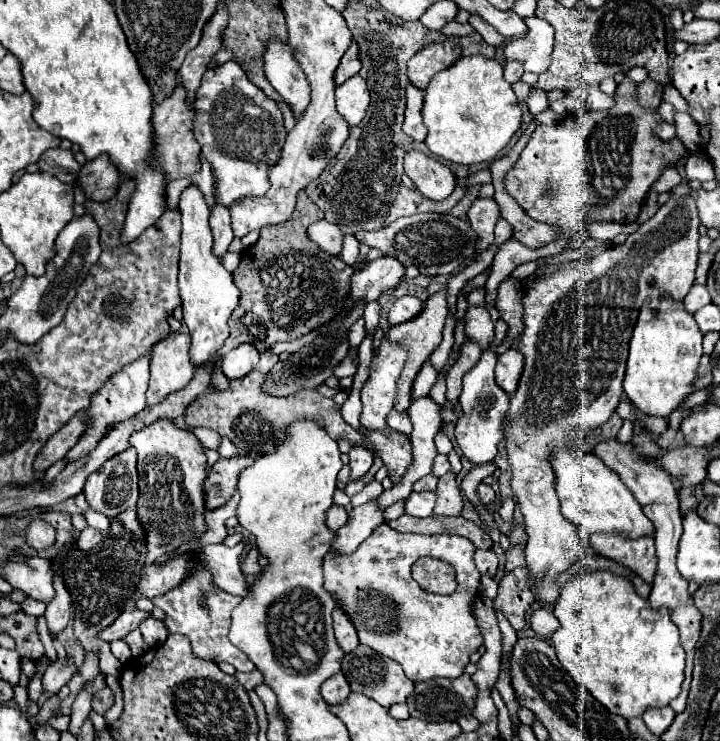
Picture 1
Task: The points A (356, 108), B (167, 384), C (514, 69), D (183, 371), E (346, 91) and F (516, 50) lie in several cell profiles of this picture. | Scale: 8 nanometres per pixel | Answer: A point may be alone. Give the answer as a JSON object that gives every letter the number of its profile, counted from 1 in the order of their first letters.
{"A":1,"B":2,"C":3,"D":2,"E":1,"F":4}

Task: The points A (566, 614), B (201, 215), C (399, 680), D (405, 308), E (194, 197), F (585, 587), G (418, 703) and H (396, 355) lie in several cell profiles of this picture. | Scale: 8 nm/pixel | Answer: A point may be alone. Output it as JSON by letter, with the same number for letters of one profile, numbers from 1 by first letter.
{"A":1,"B":2,"C":3,"D":4,"E":2,"F":1,"G":5,"H":6}

